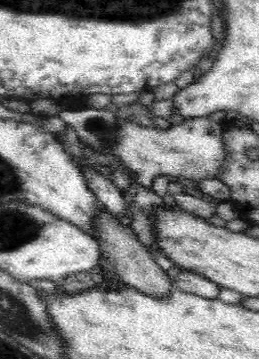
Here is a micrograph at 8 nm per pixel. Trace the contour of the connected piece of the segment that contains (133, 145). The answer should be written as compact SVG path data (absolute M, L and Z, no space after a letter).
M208 116L186 119L168 129L149 128L119 119L115 138L105 142L104 146L106 149L111 147L111 154L120 159L136 175L140 186L147 190L151 190L153 180L162 175L193 181L217 179L227 158L222 123Z

